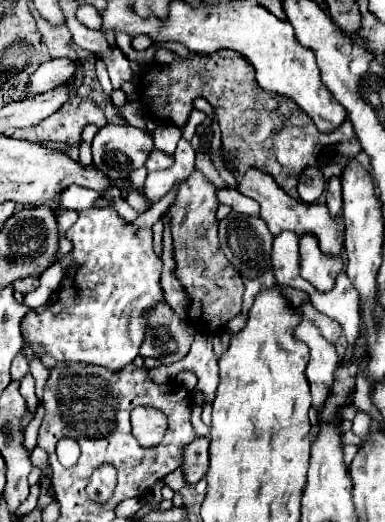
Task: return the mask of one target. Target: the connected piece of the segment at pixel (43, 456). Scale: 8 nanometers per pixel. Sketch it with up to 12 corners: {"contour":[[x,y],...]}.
{"contour":[[39,446],[31,453],[35,467],[45,470],[49,467],[48,454]]}

